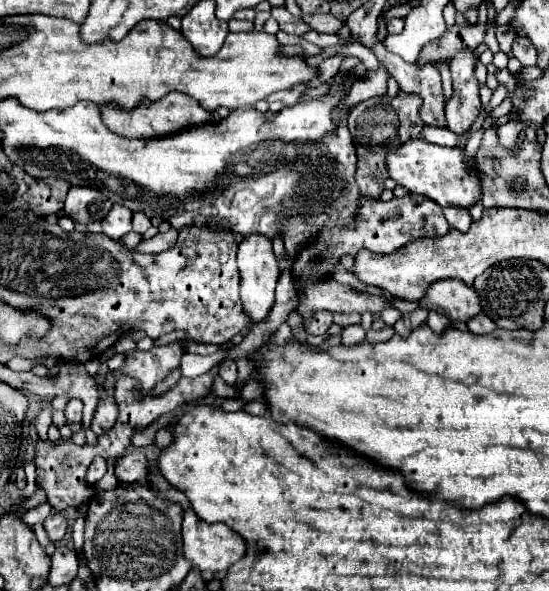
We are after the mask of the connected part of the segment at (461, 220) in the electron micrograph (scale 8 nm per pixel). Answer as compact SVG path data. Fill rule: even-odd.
M445 207L443 209L445 219L449 221L451 227L459 229L459 231L467 231L471 225L471 215L467 209L453 209L453 207Z

